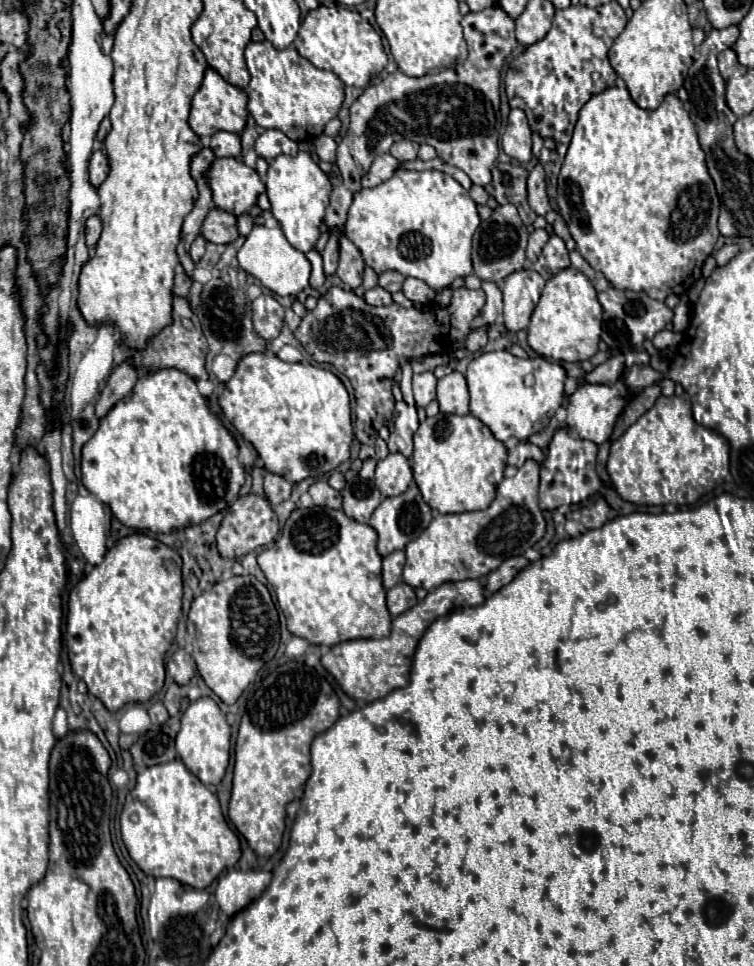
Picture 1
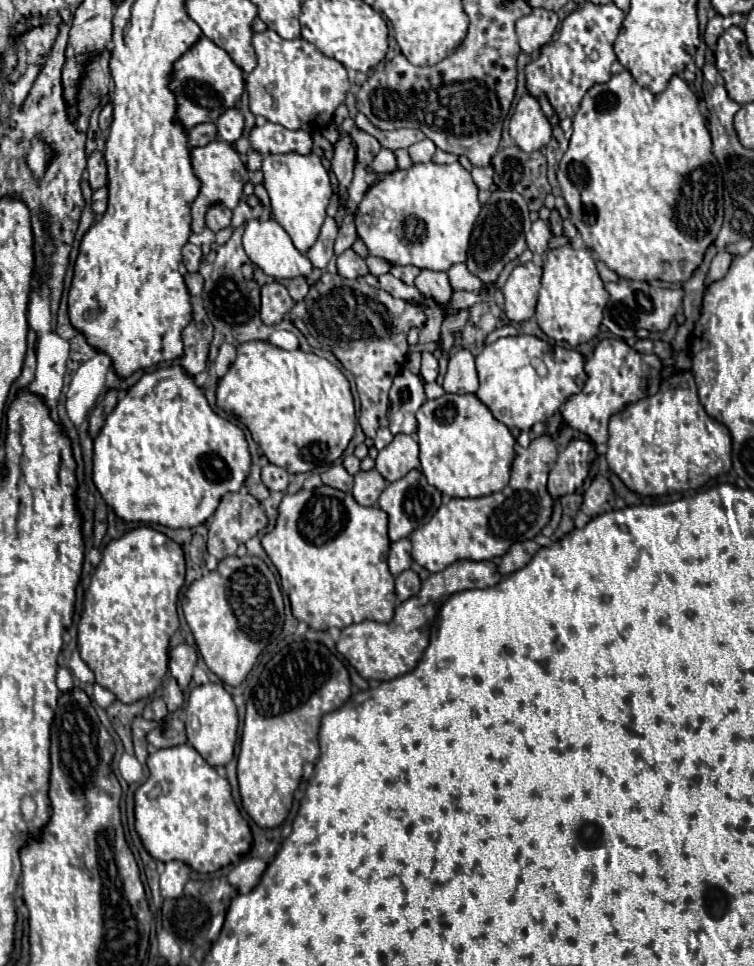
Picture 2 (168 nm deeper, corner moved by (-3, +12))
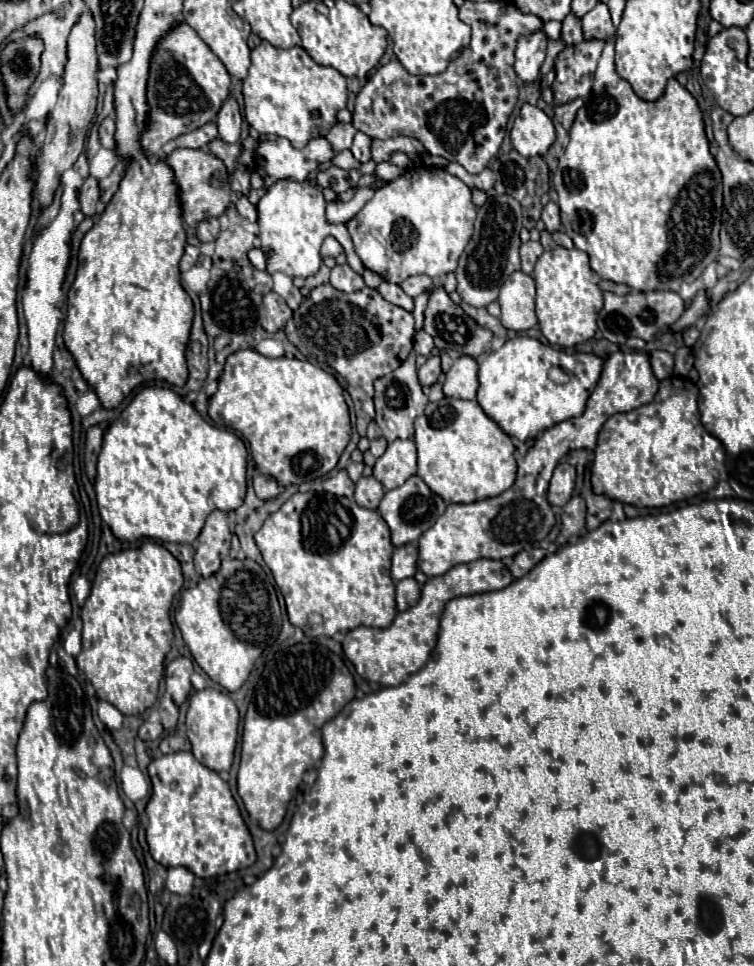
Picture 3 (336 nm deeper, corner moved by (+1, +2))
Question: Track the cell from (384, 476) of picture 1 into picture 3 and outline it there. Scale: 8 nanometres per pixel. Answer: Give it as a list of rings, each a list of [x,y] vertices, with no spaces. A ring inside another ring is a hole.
[[[394,440],[388,450],[374,464],[374,478],[382,482],[384,490],[402,486],[416,474],[416,446],[412,440]]]

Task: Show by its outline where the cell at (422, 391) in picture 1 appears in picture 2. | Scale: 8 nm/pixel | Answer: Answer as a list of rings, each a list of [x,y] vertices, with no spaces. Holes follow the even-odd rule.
[[[422,352],[422,368],[420,368],[420,376],[424,378],[424,382],[434,382],[438,376],[438,360],[432,352]]]

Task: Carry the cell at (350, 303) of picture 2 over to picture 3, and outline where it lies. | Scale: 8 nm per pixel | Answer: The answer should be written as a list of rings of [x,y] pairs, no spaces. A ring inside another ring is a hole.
[[[330,284],[316,286],[308,298],[302,302],[298,308],[300,312],[300,324],[298,324],[298,342],[296,348],[308,356],[308,352],[316,358],[316,362],[328,364],[334,368],[348,384],[348,392],[354,400],[354,410],[356,410],[356,424],[358,424],[358,434],[366,436],[368,424],[374,420],[374,382],[376,378],[382,378],[384,374],[390,374],[400,366],[400,362],[406,360],[406,356],[412,350],[412,336],[414,336],[414,316],[406,312],[400,306],[394,306],[386,302],[378,290],[374,288],[362,288],[352,294],[344,294],[336,290]]]

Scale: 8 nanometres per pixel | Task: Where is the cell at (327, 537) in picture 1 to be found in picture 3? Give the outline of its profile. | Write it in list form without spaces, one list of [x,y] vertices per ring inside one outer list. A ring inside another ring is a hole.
[[[304,492],[304,494],[294,494],[292,498],[288,498],[284,502],[284,506],[270,514],[264,522],[264,526],[254,534],[254,540],[262,552],[262,558],[264,562],[268,564],[268,568],[272,570],[272,576],[284,596],[284,602],[286,602],[286,608],[288,608],[288,618],[290,622],[300,628],[306,636],[334,636],[336,632],[340,634],[346,634],[358,626],[370,626],[370,628],[388,628],[396,616],[396,600],[394,600],[394,582],[390,578],[390,556],[392,556],[392,542],[390,542],[390,530],[388,530],[388,524],[384,522],[384,518],[380,518],[378,512],[374,510],[366,510],[366,508],[360,508],[354,500],[350,498],[338,498],[338,496],[332,496],[328,492]]]

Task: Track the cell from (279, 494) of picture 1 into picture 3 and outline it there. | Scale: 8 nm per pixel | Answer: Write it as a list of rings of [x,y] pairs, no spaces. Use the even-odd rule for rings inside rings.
[[[256,476],[254,478],[254,490],[256,490],[256,496],[260,500],[270,500],[270,498],[276,498],[280,488],[278,488],[278,482],[272,478],[272,476]]]

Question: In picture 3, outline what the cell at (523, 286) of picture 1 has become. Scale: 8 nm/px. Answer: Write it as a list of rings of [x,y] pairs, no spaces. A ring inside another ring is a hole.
[[[514,272],[506,278],[506,282],[500,288],[500,322],[508,330],[524,332],[536,326],[536,314],[534,314],[534,278],[524,272]]]

